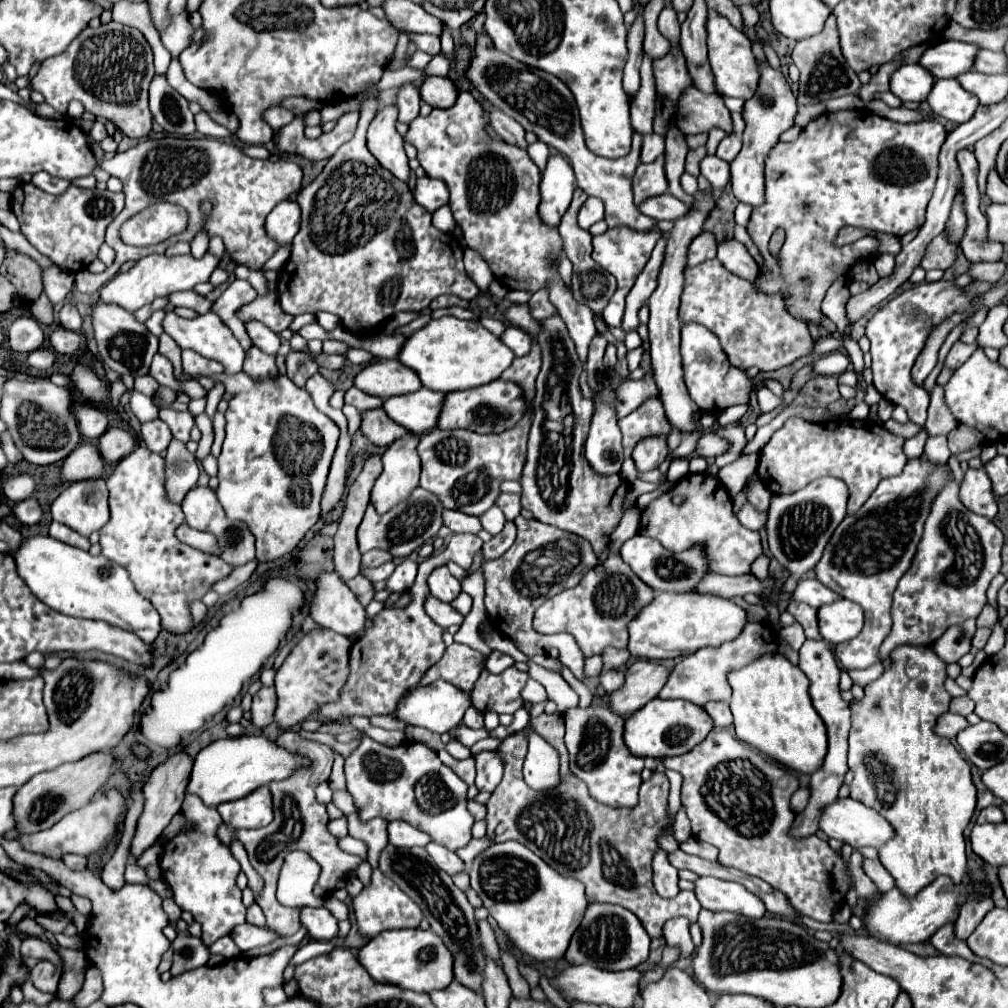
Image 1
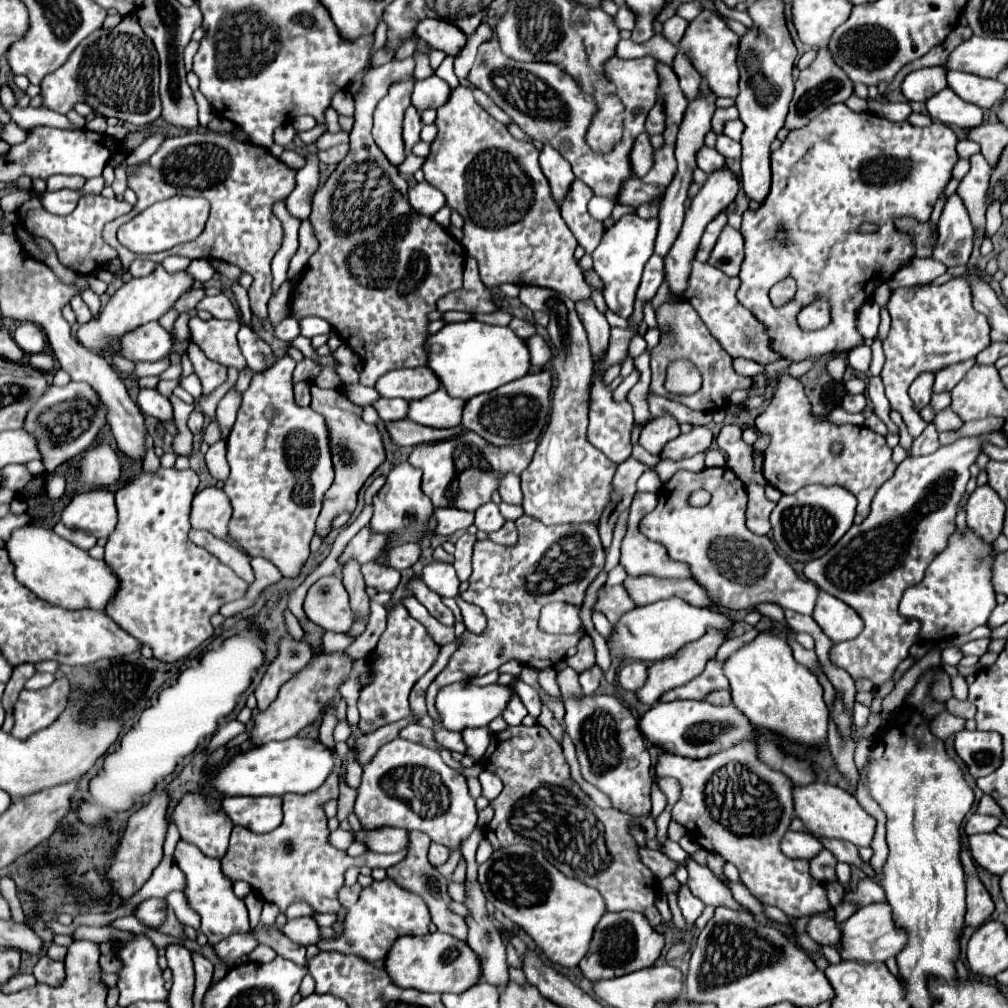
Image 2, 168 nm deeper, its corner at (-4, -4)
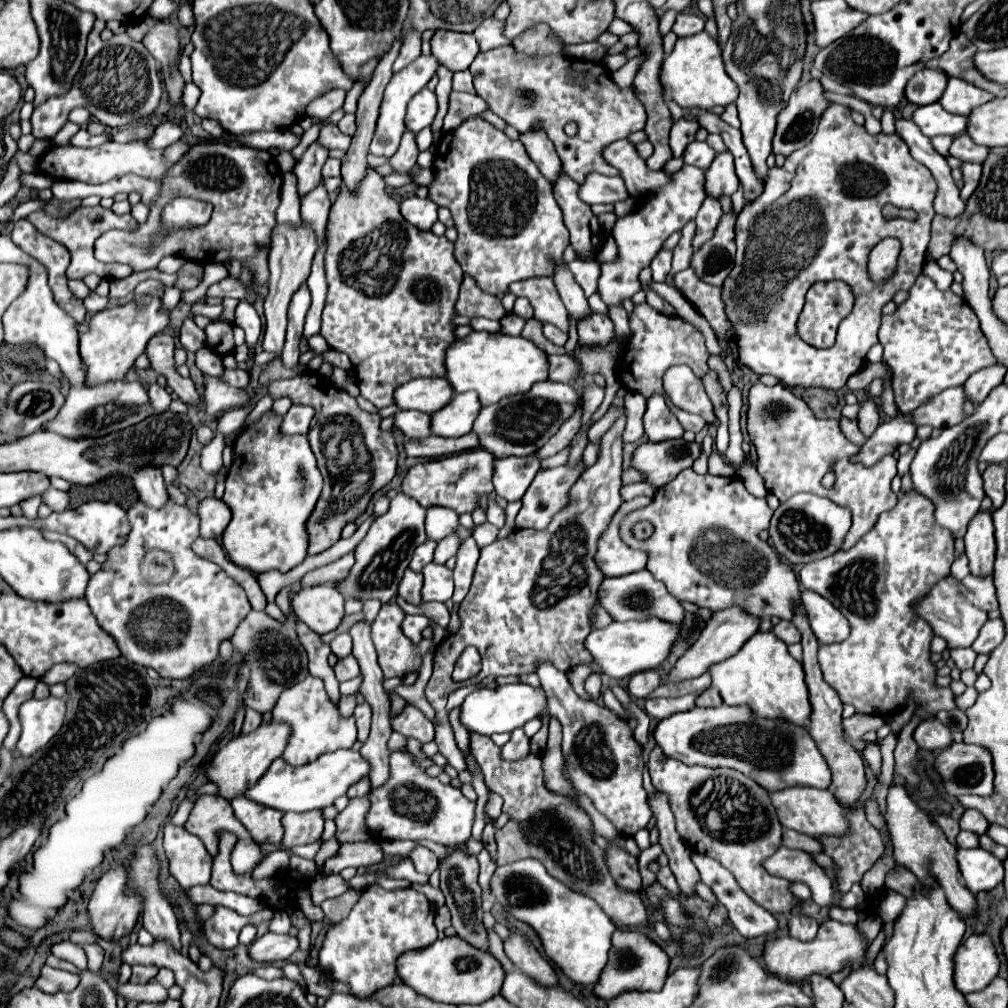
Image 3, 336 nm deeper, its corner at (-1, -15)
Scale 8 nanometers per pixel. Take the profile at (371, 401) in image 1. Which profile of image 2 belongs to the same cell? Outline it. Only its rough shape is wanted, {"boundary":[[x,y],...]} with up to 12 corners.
{"boundary":[[379,397],[373,407],[381,421],[405,419],[405,399]]}

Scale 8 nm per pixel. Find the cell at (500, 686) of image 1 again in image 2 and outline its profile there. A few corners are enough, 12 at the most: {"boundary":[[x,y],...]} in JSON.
{"boundary":[[513,683],[509,685],[511,699],[503,711],[509,725],[519,725],[527,715]]}

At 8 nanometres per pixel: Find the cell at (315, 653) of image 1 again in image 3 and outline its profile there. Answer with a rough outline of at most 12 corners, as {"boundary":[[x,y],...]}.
{"boundary":[[262,722],[206,766],[226,800],[242,796],[282,756],[290,726]]}

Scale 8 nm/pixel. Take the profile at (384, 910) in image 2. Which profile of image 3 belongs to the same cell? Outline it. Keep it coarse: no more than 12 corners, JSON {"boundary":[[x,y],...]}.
{"boundary":[[372,884],[328,928],[318,966],[370,998],[436,940],[436,906]]}

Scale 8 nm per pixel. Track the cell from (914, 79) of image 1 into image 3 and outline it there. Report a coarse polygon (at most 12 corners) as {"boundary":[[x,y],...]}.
{"boundary":[[924,68],[908,80],[916,106],[938,102],[948,74]]}

